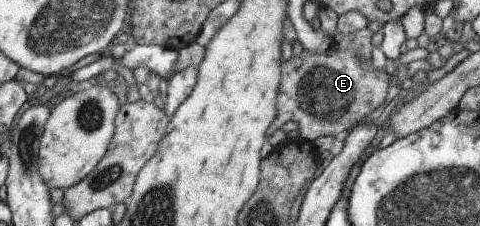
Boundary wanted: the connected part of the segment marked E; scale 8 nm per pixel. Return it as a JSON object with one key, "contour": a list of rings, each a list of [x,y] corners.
{"contour":[[[333,46],[328,54],[309,54],[301,48],[295,49],[289,61],[281,61],[281,80],[275,99],[276,115],[266,131],[270,137],[276,129],[280,129],[286,121],[296,121],[298,125],[298,139],[311,141],[316,137],[335,136],[346,129],[350,129],[376,109],[386,99],[388,76],[384,72],[376,72],[371,62],[368,65],[360,64],[350,50],[340,51]]]}

